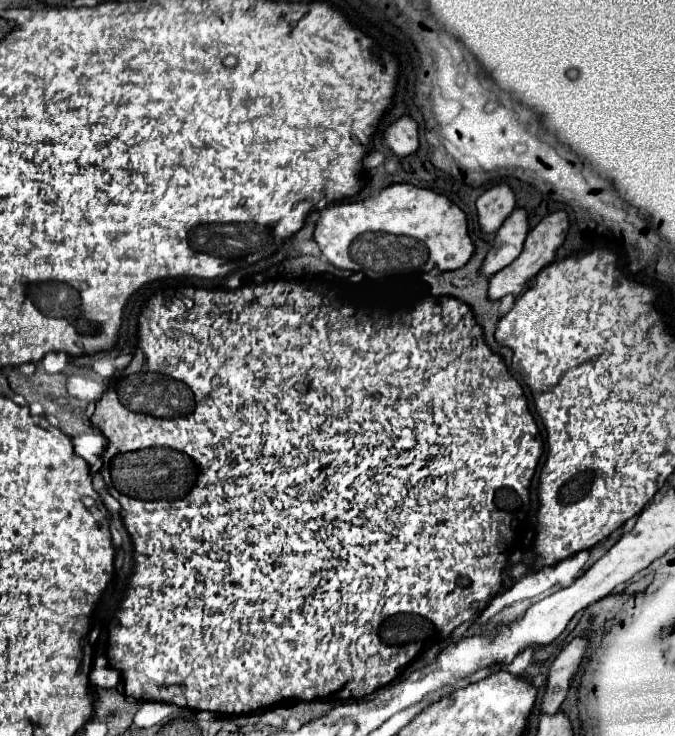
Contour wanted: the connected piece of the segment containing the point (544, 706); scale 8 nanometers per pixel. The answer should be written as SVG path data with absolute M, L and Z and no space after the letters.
M577 636L557 654L557 658L549 670L547 690L545 690L545 696L541 702L541 712L555 714L559 710L561 702L565 700L565 696L571 688L573 678L579 672L579 666L581 666L587 646L589 646L587 636Z

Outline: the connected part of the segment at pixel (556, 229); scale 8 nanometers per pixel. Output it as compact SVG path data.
M557 210L557 212L551 212L547 214L529 234L527 234L527 240L525 240L525 248L523 252L515 258L515 262L511 262L507 268L499 270L495 276L489 278L489 296L493 300L499 300L507 294L513 294L513 296L519 296L521 294L521 288L539 274L541 268L545 268L547 264L551 264L557 256L557 250L559 246L565 242L565 236L567 236L567 230L569 230L569 216L565 210Z

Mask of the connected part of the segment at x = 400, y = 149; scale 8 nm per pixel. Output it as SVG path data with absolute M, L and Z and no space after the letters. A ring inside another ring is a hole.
M403 116L399 118L397 122L393 122L387 130L385 130L385 140L389 144L389 148L405 158L413 152L419 150L419 136L417 136L417 122L409 116Z

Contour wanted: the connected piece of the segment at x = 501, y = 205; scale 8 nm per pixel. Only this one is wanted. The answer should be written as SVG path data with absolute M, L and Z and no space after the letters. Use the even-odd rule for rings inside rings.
M501 182L501 184L495 184L493 188L485 190L477 198L475 206L477 206L481 230L483 232L497 232L501 228L503 220L515 208L515 194L509 184Z

